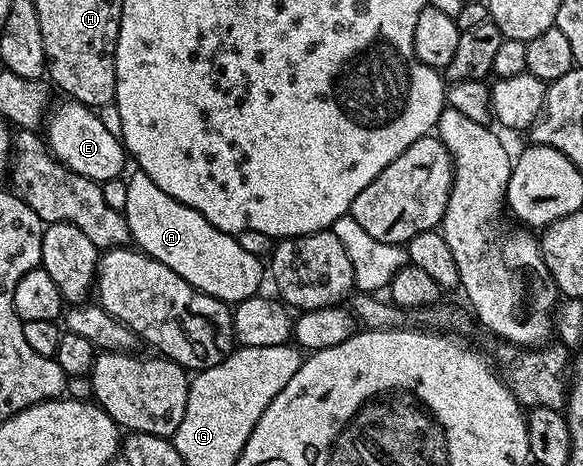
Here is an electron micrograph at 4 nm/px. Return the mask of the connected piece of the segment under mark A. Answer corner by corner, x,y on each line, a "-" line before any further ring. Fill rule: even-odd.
139,169
127,178
126,205
123,209
130,238
141,251
164,263
202,293
229,305
257,296
266,269
263,260
251,255
233,234
220,231
198,211
172,199

